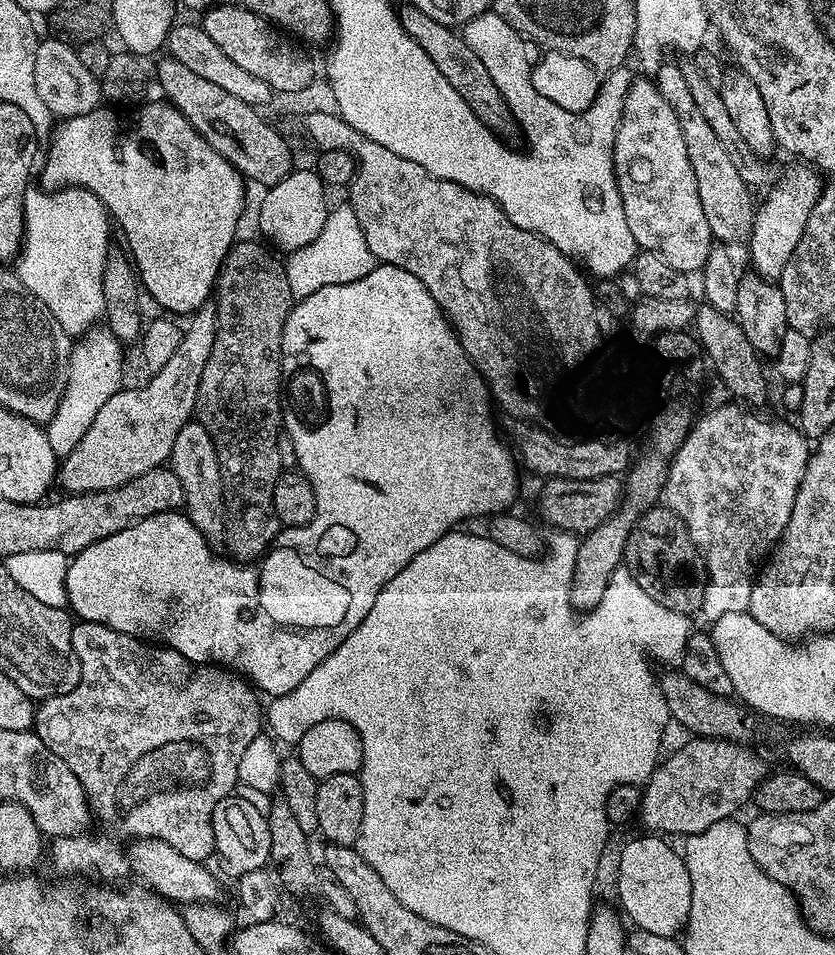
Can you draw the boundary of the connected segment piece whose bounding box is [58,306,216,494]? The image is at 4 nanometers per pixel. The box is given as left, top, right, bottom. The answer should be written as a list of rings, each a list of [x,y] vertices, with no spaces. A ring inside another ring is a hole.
[[[215,307],[198,309],[187,317],[186,323],[182,328],[182,342],[178,342],[178,350],[174,350],[166,366],[152,373],[144,389],[121,387],[114,398],[108,399],[106,406],[94,414],[90,430],[82,434],[82,442],[78,442],[78,446],[63,457],[58,468],[58,484],[65,488],[65,493],[101,492],[117,488],[146,474],[146,470],[169,463],[178,430],[193,419],[198,382],[202,382],[202,370],[206,370],[206,362],[210,362],[210,350],[214,350]]]

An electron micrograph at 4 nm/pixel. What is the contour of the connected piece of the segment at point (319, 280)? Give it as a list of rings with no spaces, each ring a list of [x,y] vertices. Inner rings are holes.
[[[333,207],[321,233],[309,245],[302,246],[287,257],[284,269],[286,282],[290,282],[293,297],[309,296],[314,294],[314,290],[322,290],[322,286],[358,282],[358,278],[366,278],[366,274],[376,268],[376,255],[366,244],[366,234],[362,232],[358,218],[352,213],[351,207],[343,207]]]

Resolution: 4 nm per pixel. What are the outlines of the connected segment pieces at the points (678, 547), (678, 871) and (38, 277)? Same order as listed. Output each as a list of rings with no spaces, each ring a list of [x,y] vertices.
[[[653,506],[637,519],[632,533],[628,535],[626,560],[637,573],[645,572],[652,579],[653,585],[648,588],[648,593],[650,598],[662,602],[662,606],[685,614],[699,613],[703,609],[706,583],[704,561],[682,518],[678,518],[672,508]]]
[[[643,834],[632,840],[620,852],[620,865],[616,868],[616,896],[620,899],[619,907],[623,915],[636,923],[641,932],[662,934],[675,937],[683,933],[690,914],[690,874],[686,870],[686,862],[679,851],[676,852],[667,844],[669,841],[660,834]]]
[[[30,184],[24,192],[24,242],[20,245],[18,259],[14,264],[14,271],[16,275],[19,276],[22,286],[26,286],[26,290],[30,290],[30,294],[34,294],[34,298],[38,298],[38,302],[42,302],[42,306],[46,306],[46,310],[50,310],[50,314],[54,314],[54,318],[58,322],[62,322],[62,330],[66,330],[69,336],[73,338],[83,336],[89,326],[95,325],[97,321],[99,321],[96,319],[101,319],[101,317],[104,316],[102,274],[104,273],[104,267],[108,261],[110,251],[110,245],[108,245],[108,224],[110,228],[110,217],[107,208],[92,191],[86,191],[84,188],[69,187],[45,190],[39,185]]]

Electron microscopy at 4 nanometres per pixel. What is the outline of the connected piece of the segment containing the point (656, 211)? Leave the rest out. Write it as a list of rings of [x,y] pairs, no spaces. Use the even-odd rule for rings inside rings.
[[[633,79],[626,94],[618,134],[614,138],[614,170],[622,210],[626,210],[626,226],[630,226],[630,234],[634,234],[637,249],[657,252],[679,272],[699,273],[713,248],[714,237],[702,211],[702,198],[698,198],[698,182],[694,182],[694,166],[690,166],[690,154],[686,154],[686,138],[682,138],[678,114],[670,110],[666,98],[662,98],[651,79]]]

